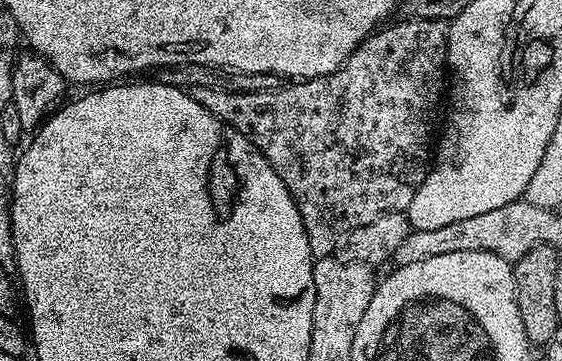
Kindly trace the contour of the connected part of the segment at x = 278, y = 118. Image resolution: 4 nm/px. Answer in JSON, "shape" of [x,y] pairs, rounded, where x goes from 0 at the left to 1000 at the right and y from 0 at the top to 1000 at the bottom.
{"shape":[[[712,50],[706,66],[692,64],[649,105],[626,144],[617,172],[584,211],[568,211],[557,222],[534,222],[511,238],[489,244],[484,255],[404,255],[379,244],[345,244],[338,263],[345,283],[367,294],[374,316],[381,316],[399,343],[407,343],[416,363],[431,371],[457,410],[463,424],[488,460],[495,493],[509,504],[509,526],[527,551],[530,582],[537,593],[537,615],[544,637],[544,659],[552,670],[557,712],[589,709],[594,670],[616,648],[616,637],[637,637],[637,626],[651,626],[651,615],[665,615],[689,587],[724,590],[730,557],[737,537],[744,537],[744,515],[762,488],[765,446],[772,432],[772,377],[769,388],[769,352],[776,343],[776,307],[783,299],[783,274],[794,266],[794,180],[797,172],[797,72],[795,55],[735,55]]]}

